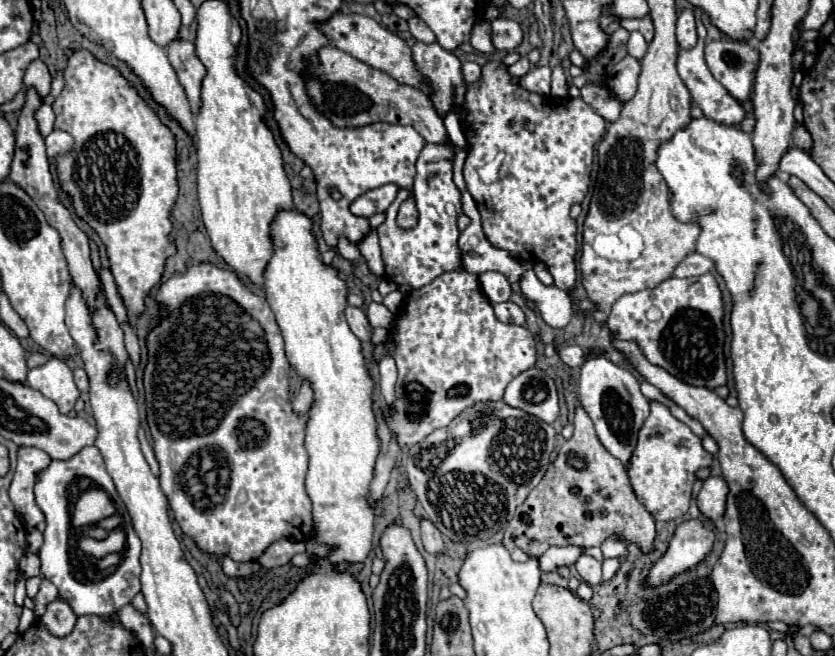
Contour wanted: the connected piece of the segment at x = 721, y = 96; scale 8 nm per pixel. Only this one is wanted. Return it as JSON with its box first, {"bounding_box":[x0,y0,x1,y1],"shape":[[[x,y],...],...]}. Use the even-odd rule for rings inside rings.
{"bounding_box":[676,8,744,125],"shape":[[[696,8],[694,12],[699,39],[694,49],[688,49],[688,51],[686,51],[686,49],[680,49],[680,51],[678,51],[678,59],[676,59],[678,75],[680,75],[680,79],[684,81],[684,85],[688,87],[688,91],[690,91],[692,99],[702,107],[702,111],[704,111],[710,119],[714,119],[714,121],[718,121],[718,123],[738,125],[738,123],[740,123],[740,119],[744,119],[744,107],[742,107],[736,99],[732,99],[732,95],[730,95],[730,93],[728,93],[728,91],[726,91],[726,89],[724,89],[724,87],[722,87],[722,85],[712,77],[710,69],[706,67],[706,61],[704,61],[704,48],[707,30],[701,22],[703,11]]]}

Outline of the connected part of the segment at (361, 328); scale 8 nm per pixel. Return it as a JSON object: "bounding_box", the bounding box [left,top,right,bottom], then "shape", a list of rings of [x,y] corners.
{"bounding_box":[344,305,372,341],"shape":[[[348,305],[348,307],[346,307],[346,311],[344,311],[344,315],[346,315],[346,321],[348,321],[348,325],[350,325],[352,333],[354,333],[358,339],[368,341],[368,339],[370,339],[370,335],[372,335],[372,327],[370,327],[370,323],[368,323],[368,319],[366,319],[364,311],[362,311],[360,307]]]}

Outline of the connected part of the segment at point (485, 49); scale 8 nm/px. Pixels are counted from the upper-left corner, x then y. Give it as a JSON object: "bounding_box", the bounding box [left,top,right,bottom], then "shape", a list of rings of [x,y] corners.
{"bounding_box":[470,21,496,53],"shape":[[[480,21],[476,27],[472,27],[470,45],[480,53],[496,53],[496,47],[492,43],[492,27],[488,21]]]}

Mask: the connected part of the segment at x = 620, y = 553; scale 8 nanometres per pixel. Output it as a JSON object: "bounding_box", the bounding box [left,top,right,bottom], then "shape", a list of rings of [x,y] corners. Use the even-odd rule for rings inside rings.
{"bounding_box":[602,539,626,557],"shape":[[[606,539],[602,543],[604,557],[626,557],[626,543],[620,543],[618,539]]]}

